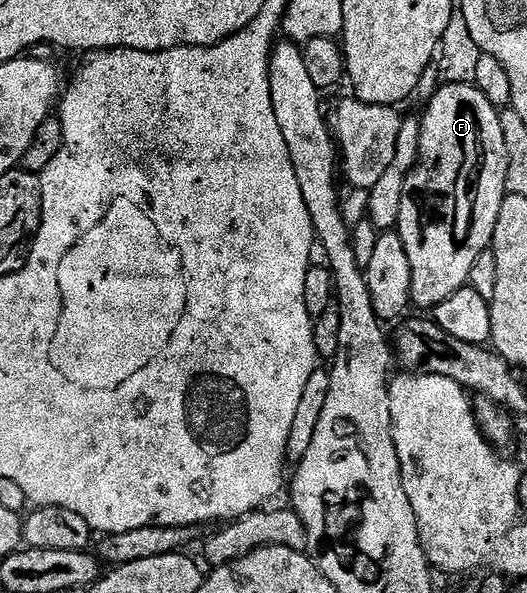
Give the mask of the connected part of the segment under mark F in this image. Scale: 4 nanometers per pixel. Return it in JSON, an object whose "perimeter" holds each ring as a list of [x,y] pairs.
{"perimeter":[[[442,84],[439,92],[426,104],[426,113],[420,116],[422,129],[420,130],[420,146],[418,160],[414,169],[406,176],[404,182],[404,198],[400,198],[400,218],[398,219],[398,237],[404,242],[404,250],[408,250],[408,263],[412,265],[411,301],[426,310],[433,310],[437,304],[444,302],[444,298],[452,298],[456,290],[467,287],[470,283],[472,266],[482,252],[493,245],[496,218],[500,218],[500,206],[506,201],[506,175],[508,174],[508,146],[504,146],[504,130],[500,126],[500,112],[488,98],[484,98],[482,91],[473,84]]]}

